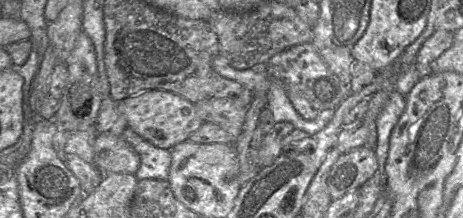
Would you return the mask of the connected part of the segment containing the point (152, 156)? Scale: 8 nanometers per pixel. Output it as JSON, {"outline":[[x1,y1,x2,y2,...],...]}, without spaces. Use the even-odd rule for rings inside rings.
{"outline":[[129,127,124,129,122,137,140,156,140,167,135,174,138,181,145,179,168,181,172,163,170,150,154,146]]}

